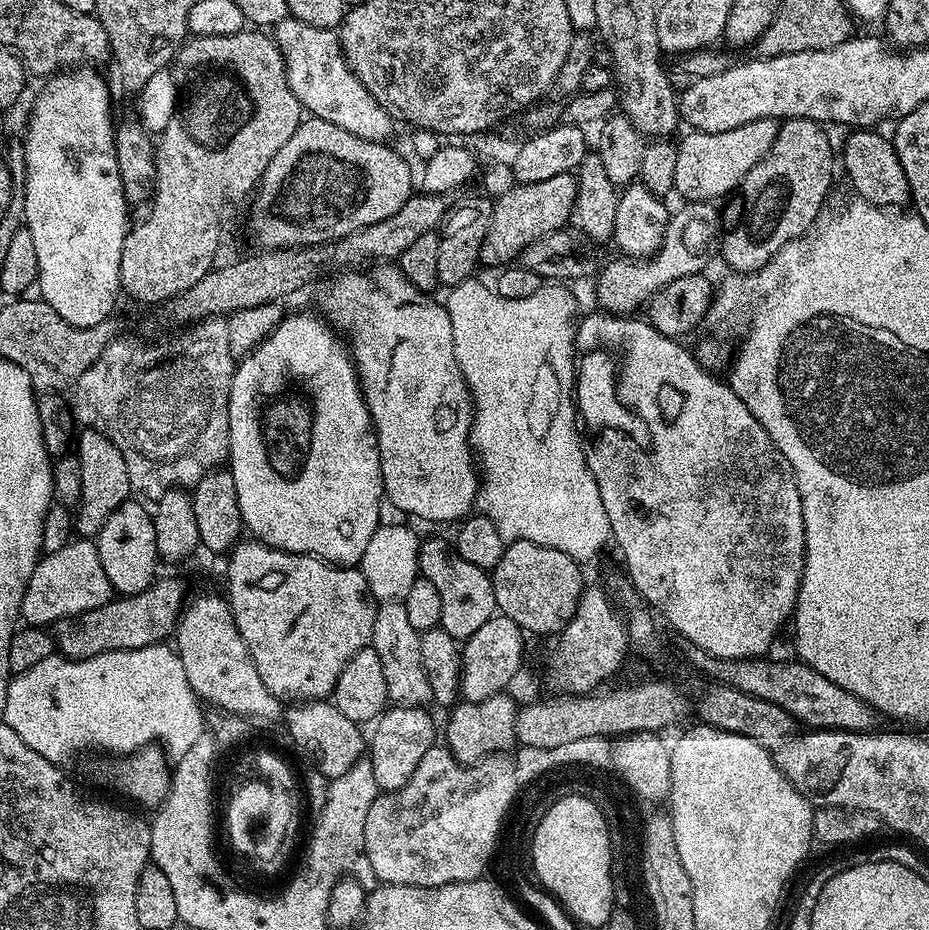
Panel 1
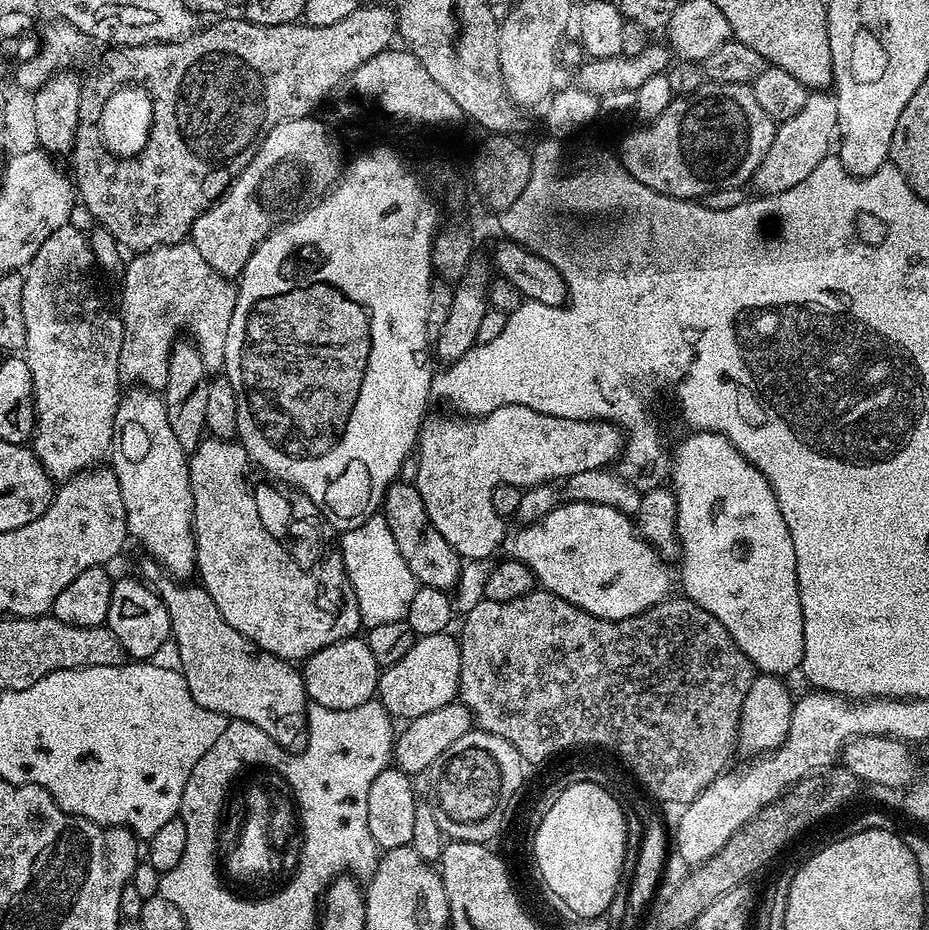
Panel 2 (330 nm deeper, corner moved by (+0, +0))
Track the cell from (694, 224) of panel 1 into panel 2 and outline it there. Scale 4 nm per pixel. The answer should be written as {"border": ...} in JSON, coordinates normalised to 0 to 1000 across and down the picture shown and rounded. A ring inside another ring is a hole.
{"border":[[[887,97],[871,98],[868,105],[868,114],[859,118],[849,129],[841,129],[835,134],[835,147],[829,153],[829,161],[825,161],[825,170],[820,170],[820,178],[809,189],[808,201],[814,201],[819,212],[836,211],[853,201],[859,200],[859,196],[868,196],[881,174],[888,172],[893,167],[898,147],[901,145],[900,132],[900,104]]]}

